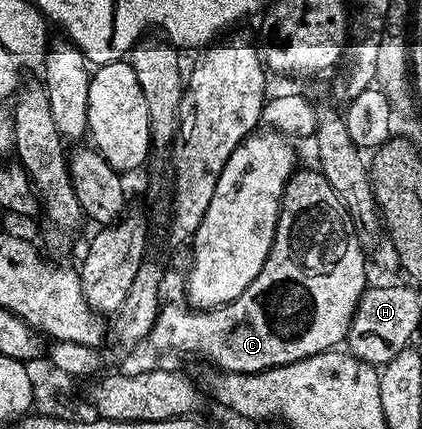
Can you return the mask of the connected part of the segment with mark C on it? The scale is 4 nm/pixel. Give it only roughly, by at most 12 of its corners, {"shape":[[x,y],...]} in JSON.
{"shape":[[294,170],[259,277],[166,302],[147,343],[250,375],[340,348],[365,255]]}

